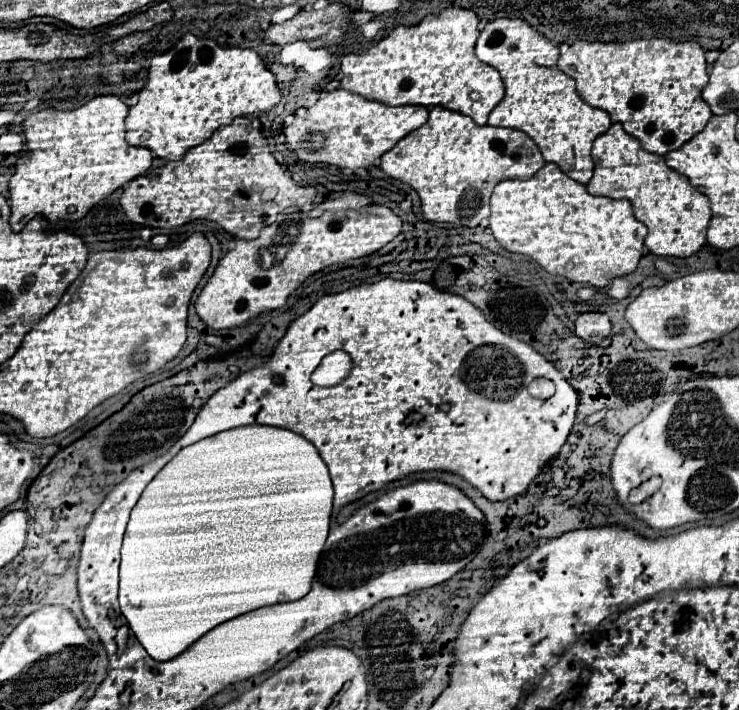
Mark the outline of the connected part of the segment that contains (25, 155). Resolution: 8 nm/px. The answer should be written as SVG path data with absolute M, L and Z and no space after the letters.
M97 96L77 110L59 112L47 108L31 114L23 122L25 146L17 160L15 174L11 176L9 182L13 232L19 232L35 216L43 216L51 226L55 226L59 220L77 222L103 198L107 198L109 194L113 194L115 190L119 190L121 186L125 186L127 182L131 182L133 178L141 176L151 168L151 160L153 160L151 150L129 146L125 140L127 112L129 108L119 96Z

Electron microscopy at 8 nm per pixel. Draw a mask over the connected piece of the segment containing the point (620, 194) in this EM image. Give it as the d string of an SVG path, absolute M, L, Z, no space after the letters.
M613 124L593 142L593 162L595 174L587 184L587 190L593 196L629 200L635 218L649 230L645 246L651 254L689 258L703 248L711 220L709 200L705 194L693 188L685 176L671 170L663 156L643 150L635 138L625 134L621 124Z

